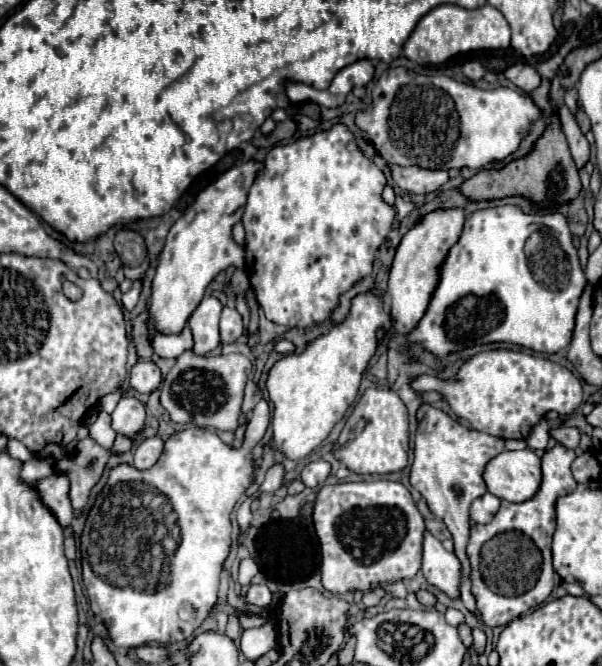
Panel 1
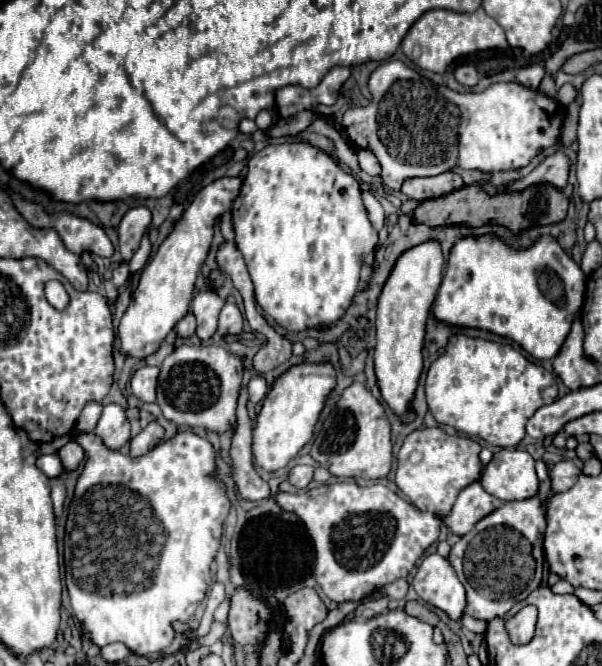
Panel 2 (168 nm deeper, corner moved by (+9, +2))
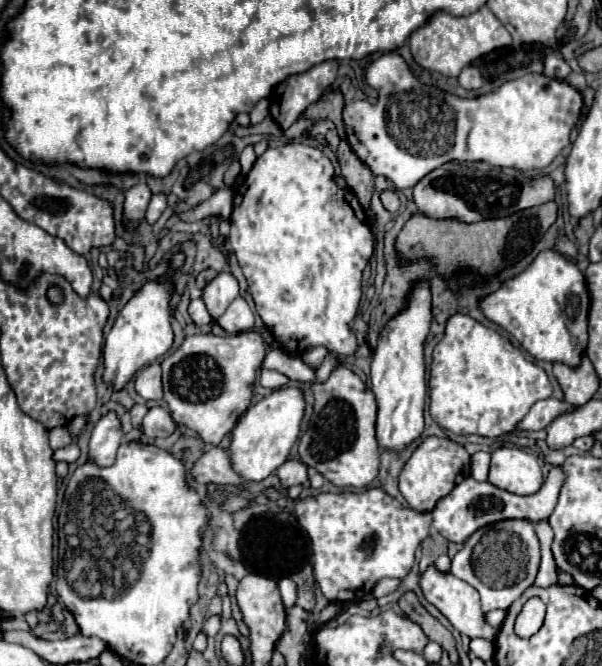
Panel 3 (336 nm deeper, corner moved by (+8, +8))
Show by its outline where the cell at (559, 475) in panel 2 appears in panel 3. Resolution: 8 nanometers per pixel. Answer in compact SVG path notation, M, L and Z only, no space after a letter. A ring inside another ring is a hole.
M553 466L541 486L539 492L531 494L531 496L519 496L519 494L511 494L507 490L501 490L489 482L477 482L475 478L465 478L465 482L457 484L451 494L447 494L445 498L441 498L441 502L437 502L437 506L433 508L433 528L443 534L447 540L453 542L465 542L465 538L469 538L469 534L473 534L473 530L489 524L489 522L497 522L501 518L529 518L531 522L549 518L549 514L553 512L555 504L557 504L557 496L561 486L565 484L565 472L561 466Z

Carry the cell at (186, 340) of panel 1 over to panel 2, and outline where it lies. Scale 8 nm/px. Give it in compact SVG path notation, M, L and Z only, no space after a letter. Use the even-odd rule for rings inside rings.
M188 312L188 314L176 324L176 332L178 332L180 336L186 336L186 338L190 338L190 336L196 332L196 318L192 316L192 312Z

